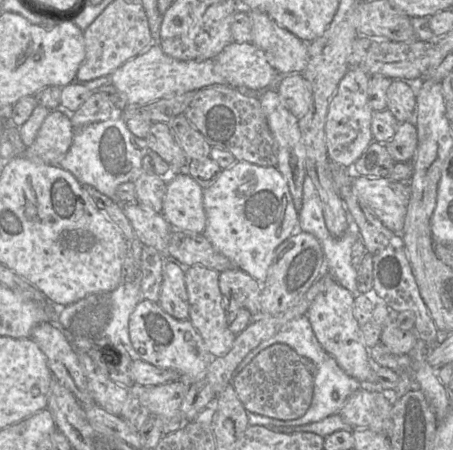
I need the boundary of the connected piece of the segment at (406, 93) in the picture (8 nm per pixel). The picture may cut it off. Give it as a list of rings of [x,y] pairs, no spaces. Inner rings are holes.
[[[394,79],[386,92],[387,109],[399,123],[412,121],[416,117],[416,90],[412,83]]]

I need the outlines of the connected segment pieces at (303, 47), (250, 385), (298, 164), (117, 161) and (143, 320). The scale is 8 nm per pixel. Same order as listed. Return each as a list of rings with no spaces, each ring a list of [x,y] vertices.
[[[249,10],[252,26],[252,43],[264,51],[269,63],[279,74],[302,74],[308,63],[308,43],[276,23],[266,13]]]
[[[274,344],[260,352],[238,375],[232,385],[246,412],[280,420],[302,417],[309,409],[314,392],[314,377],[298,355],[286,344]]]
[[[276,89],[267,90],[259,96],[261,109],[265,114],[268,127],[277,144],[277,169],[283,175],[290,190],[297,213],[302,208],[303,182],[306,174],[305,149],[301,140],[298,118],[295,117],[282,103]]]
[[[116,113],[108,120],[76,129],[72,145],[58,166],[74,175],[82,185],[92,186],[115,201],[117,187],[134,182],[140,175],[142,158],[148,152],[146,140],[133,135],[126,121]]]
[[[142,300],[134,309],[129,320],[129,337],[139,359],[163,369],[178,372],[182,383],[190,386],[200,380],[211,363],[201,335],[190,320],[177,320],[166,313],[158,303]]]

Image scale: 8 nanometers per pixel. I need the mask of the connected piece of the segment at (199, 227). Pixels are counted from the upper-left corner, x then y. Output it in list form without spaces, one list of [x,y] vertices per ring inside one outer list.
[[[187,171],[167,177],[161,214],[174,229],[203,233],[206,226],[203,188]]]

